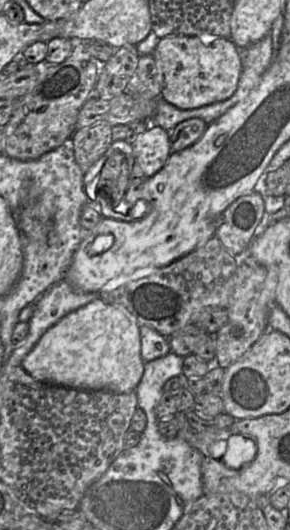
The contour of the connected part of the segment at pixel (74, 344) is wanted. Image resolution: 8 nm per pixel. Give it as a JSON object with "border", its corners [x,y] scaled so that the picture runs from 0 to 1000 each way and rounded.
{"border":[[[331,564],[166,621],[69,689],[121,717],[231,732],[448,742],[497,704],[483,613],[424,577]]]}

